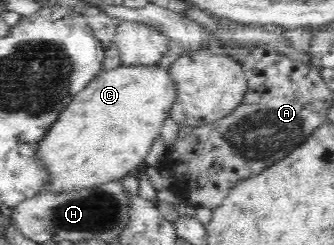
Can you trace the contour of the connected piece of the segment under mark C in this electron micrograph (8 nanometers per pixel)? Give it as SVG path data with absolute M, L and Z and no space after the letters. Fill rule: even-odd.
M159 64L150 65L134 65L134 66L120 66L117 68L112 68L109 70L104 69L98 77L95 77L78 96L74 97L73 103L65 108L64 114L60 117L58 123L55 127L52 127L51 133L48 133L46 139L44 139L43 144L40 145L39 156L46 162L48 168L51 169L52 177L55 181L52 181L52 188L50 191L65 192L70 190L75 190L78 188L102 185L102 183L108 183L112 180L121 180L122 177L127 174L139 171L139 169L145 165L144 159L148 157L150 149L154 147L154 143L160 139L160 131L164 127L164 123L172 116L172 108L175 107L179 100L178 93L178 83L176 83L175 78L172 77L170 69L166 67L161 67Z

